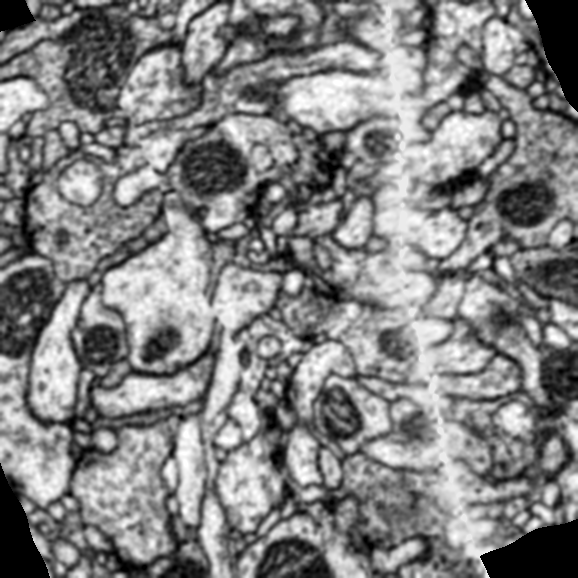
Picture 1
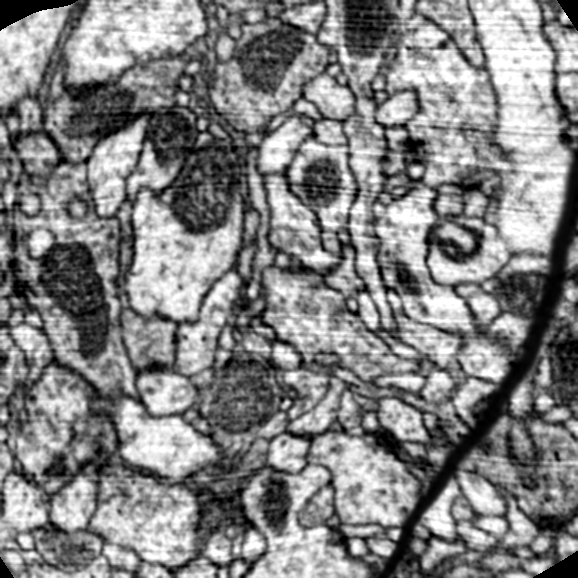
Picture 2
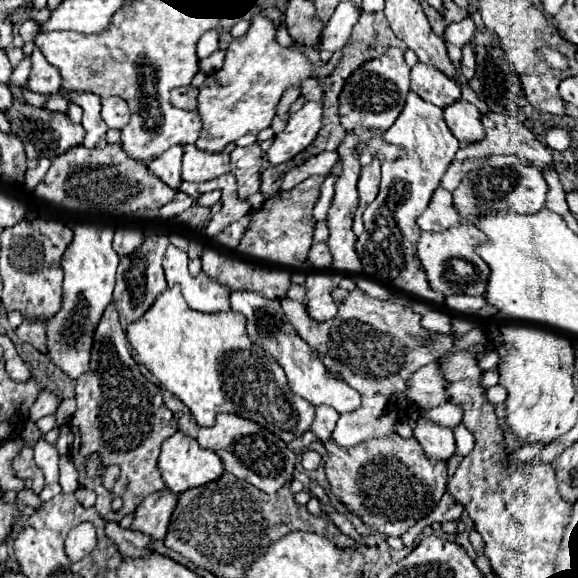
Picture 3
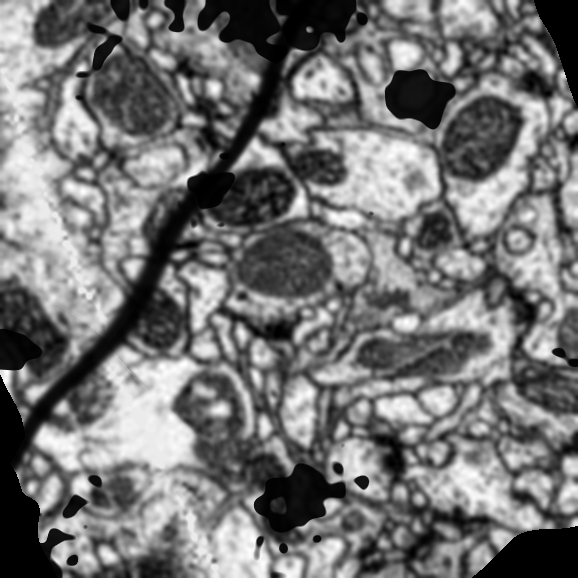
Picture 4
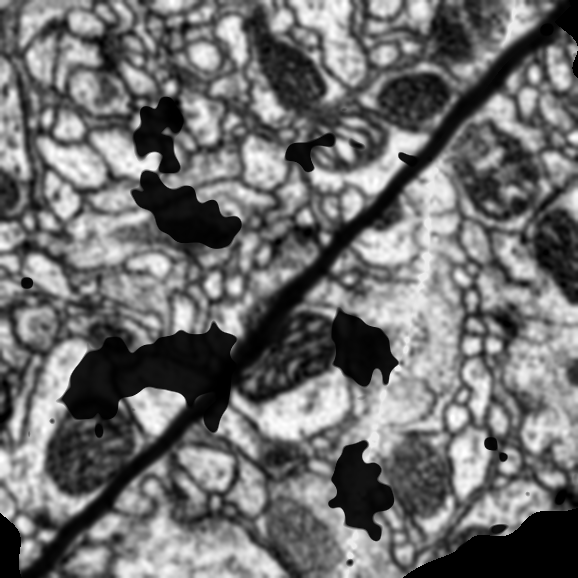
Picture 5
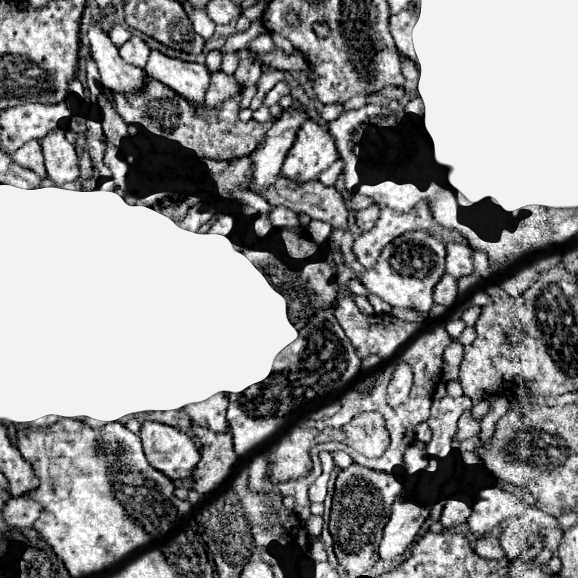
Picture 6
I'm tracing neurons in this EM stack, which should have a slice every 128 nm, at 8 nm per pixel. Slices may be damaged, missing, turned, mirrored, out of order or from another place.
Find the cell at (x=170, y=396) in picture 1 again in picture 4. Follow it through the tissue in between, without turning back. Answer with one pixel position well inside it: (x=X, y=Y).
(x=209, y=286)

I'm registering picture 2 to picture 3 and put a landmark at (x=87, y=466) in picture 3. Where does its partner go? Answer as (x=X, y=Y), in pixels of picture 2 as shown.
(x=26, y=261)

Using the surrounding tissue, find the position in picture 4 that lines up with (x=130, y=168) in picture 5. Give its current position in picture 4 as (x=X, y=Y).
(x=420, y=413)

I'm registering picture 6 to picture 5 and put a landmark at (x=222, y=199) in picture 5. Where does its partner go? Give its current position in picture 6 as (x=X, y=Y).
(x=254, y=169)

